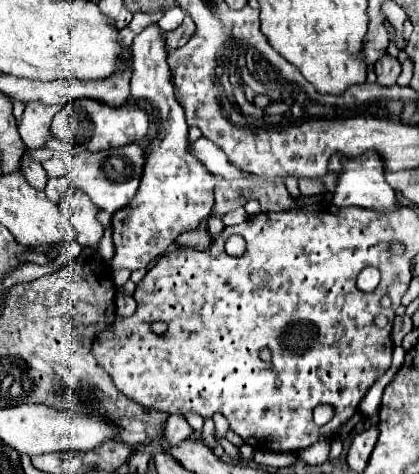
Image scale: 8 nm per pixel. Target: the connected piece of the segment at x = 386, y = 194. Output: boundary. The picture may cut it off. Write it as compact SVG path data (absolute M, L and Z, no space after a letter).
M365 152L363 156L349 158L339 172L331 202L335 202L335 206L359 206L359 208L369 208L375 212L395 212L399 204L397 204L395 192L385 182L383 172L385 172L383 158L377 152Z

